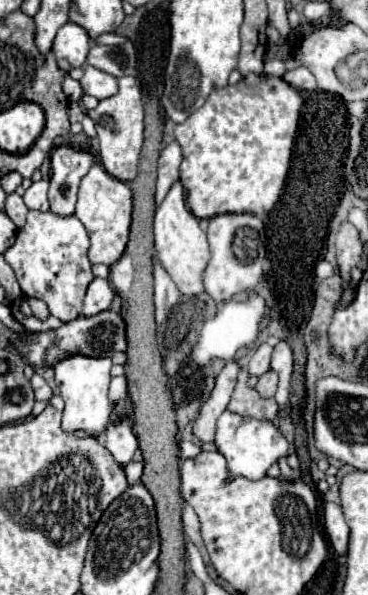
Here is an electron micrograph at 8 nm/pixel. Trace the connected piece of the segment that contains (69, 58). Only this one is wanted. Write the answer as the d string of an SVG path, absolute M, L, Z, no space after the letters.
M73 22L61 26L53 40L53 54L63 70L83 66L89 50L91 50L91 38L79 24Z

